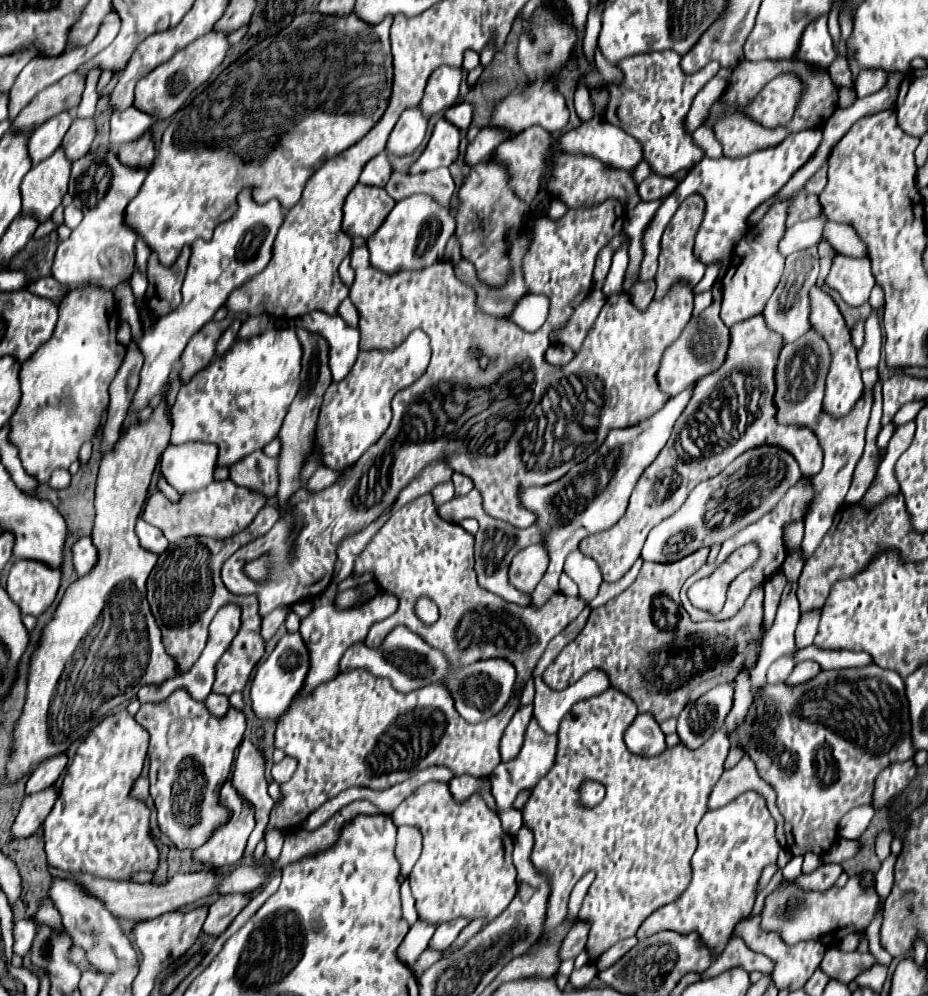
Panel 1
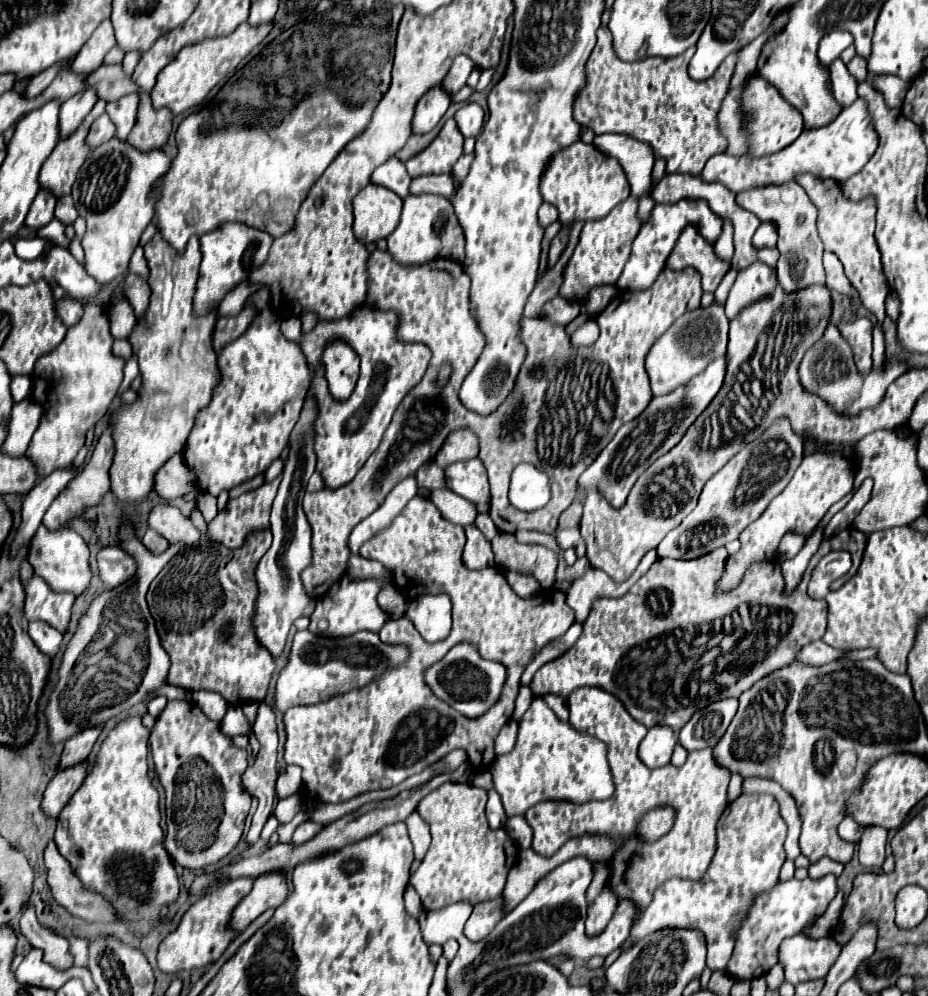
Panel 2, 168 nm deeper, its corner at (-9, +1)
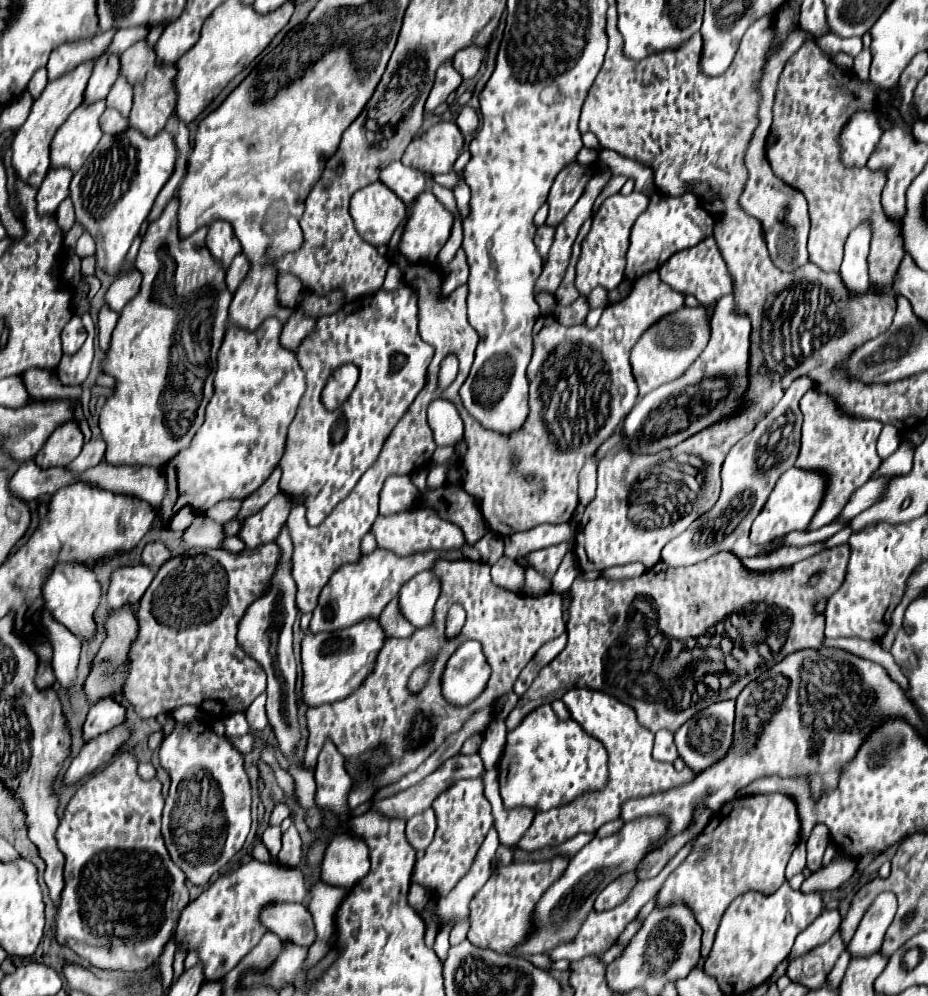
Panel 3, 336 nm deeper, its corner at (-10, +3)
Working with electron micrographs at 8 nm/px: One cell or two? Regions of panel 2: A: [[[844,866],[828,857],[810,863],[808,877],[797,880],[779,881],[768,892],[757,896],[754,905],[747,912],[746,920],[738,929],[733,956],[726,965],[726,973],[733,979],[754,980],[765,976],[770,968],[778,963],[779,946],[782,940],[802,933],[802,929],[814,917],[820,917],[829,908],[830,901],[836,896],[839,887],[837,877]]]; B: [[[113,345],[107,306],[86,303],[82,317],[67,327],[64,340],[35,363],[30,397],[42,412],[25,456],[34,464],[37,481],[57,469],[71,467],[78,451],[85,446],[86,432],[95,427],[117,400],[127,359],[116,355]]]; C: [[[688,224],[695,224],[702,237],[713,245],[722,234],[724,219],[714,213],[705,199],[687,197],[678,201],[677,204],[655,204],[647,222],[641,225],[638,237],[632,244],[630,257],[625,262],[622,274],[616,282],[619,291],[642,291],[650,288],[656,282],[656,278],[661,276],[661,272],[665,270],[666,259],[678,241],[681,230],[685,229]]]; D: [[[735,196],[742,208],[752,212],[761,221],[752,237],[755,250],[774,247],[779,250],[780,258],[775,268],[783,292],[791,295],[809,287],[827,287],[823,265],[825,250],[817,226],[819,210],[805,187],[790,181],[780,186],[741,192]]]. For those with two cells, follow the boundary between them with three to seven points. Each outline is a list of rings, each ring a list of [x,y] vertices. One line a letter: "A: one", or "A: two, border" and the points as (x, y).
A: two, border (808, 877), (816, 878), (829, 872), (832, 872), (836, 877)
B: one
C: one
D: two, border (761, 221), (772, 220), (777, 226), (777, 246)

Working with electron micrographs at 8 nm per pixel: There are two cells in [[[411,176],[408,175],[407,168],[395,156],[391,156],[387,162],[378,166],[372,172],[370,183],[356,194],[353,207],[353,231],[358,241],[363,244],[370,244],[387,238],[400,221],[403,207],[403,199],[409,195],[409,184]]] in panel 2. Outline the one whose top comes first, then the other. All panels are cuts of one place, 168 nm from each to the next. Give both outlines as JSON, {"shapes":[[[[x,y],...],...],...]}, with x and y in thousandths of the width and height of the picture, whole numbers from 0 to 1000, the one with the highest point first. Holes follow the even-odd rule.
{"shapes":[[[[426,156],[401,173],[399,184],[414,187],[414,189],[429,195],[431,199],[438,200],[441,196],[442,182],[443,177],[440,176],[436,165],[431,163],[431,160]]],[[[397,184],[386,192],[379,208],[381,235],[394,246],[417,239],[427,230],[434,200],[414,187]]]]}

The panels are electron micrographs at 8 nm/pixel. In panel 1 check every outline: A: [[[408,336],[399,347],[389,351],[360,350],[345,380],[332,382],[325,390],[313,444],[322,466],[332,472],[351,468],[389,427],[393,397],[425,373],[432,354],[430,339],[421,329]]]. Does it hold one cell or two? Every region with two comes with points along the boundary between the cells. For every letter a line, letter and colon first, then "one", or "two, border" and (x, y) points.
A: one

